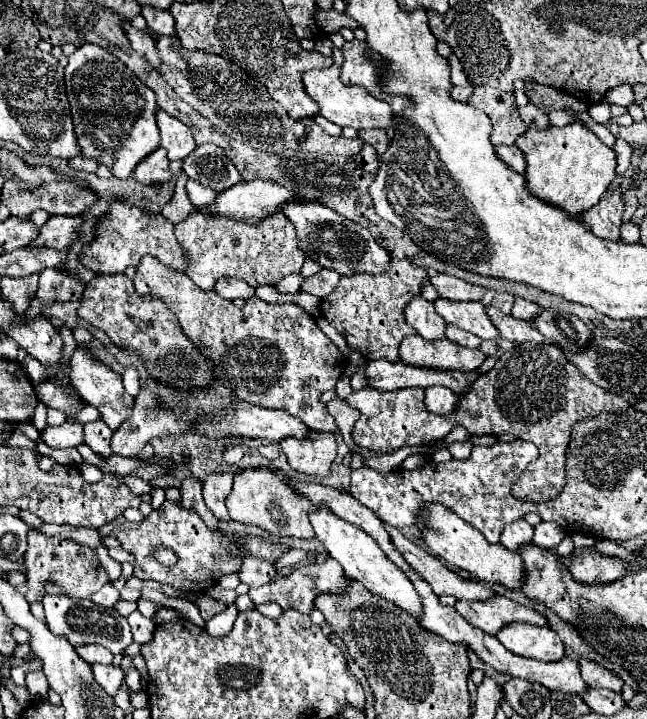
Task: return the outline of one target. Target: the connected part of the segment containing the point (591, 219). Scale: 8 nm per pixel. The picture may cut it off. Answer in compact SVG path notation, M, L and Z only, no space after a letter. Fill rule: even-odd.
M617 187L615 191L607 191L595 207L583 211L581 221L585 221L597 237L619 241L619 225L623 219L623 209L625 209L623 189Z

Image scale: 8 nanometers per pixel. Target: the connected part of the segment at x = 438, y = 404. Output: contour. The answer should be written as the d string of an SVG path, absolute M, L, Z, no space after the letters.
M427 387L425 389L425 405L431 413L448 415L455 411L459 395L453 393L449 387Z

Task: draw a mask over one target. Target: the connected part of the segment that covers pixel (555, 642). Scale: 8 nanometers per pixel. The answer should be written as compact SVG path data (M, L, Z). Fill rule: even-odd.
M511 623L499 631L497 639L515 655L539 661L559 661L565 657L565 647L559 635L549 627L529 623Z

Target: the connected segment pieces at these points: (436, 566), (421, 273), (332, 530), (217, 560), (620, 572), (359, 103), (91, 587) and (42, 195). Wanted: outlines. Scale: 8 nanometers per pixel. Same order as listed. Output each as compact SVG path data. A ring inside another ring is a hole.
M385 525L385 529L389 531L393 543L397 545L397 549L405 557L405 561L431 585L435 595L453 595L459 601L461 599L463 601L487 601L497 595L491 589L483 587L479 581L465 579L459 573L447 569L437 557L429 555L423 547L405 539L399 533L399 529L395 529L391 525Z
M393 259L391 269L381 275L341 275L335 291L321 301L319 311L321 317L345 337L347 345L357 349L365 359L387 359L397 363L399 343L415 333L403 319L403 307L411 297L419 295L419 287L425 279L427 271L423 267L417 267L407 259Z
M315 509L309 513L309 519L315 529L315 537L325 545L329 555L341 563L347 577L361 581L367 591L387 601L393 601L397 607L405 609L411 615L417 615L421 611L419 595L415 593L411 581L407 581L405 573L387 559L387 555L377 547L377 543L367 533L363 533L361 529L355 529L355 525L343 521L341 517L335 517L335 513L331 513L329 509Z
M167 501L151 511L139 525L131 529L123 529L117 539L123 543L123 549L135 557L135 577L137 579L155 579L159 583L169 583L177 589L191 589L195 593L205 591L207 583L217 583L227 573L237 573L243 563L243 537L235 537L223 533L219 529L211 529L203 525L203 519L193 513L193 509L185 509L181 501ZM155 545L171 547L179 557L175 567L163 567L155 563L151 557L151 549Z
M575 547L573 553L587 553L579 565L571 565L571 575L579 583L609 583L627 575L627 565L615 561L615 557L605 553L591 553L591 547Z
M331 65L321 71L307 71L303 73L303 85L309 97L319 105L319 111L325 119L337 123L339 127L353 127L353 129L385 129L393 123L393 111L385 101L371 97L363 87L347 87L339 81L339 67Z
M39 529L27 531L27 551L25 551L25 585L29 591L45 591L49 583L57 585L63 595L75 599L91 599L105 583L109 583L107 571L95 561L95 549L65 541L53 535L45 535Z
M5 179L1 203L5 203L11 215L19 219L31 217L35 209L45 209L49 215L81 215L83 211L97 205L99 197L79 189L71 183L43 185L35 189L15 187L15 179Z

